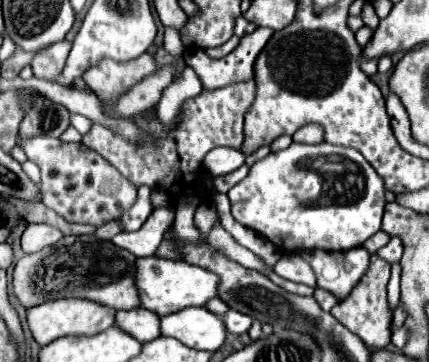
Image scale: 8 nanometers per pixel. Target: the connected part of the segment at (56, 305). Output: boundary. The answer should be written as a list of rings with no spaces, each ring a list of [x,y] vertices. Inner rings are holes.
[[[54,299],[28,309],[28,325],[38,341],[38,345],[48,345],[50,341],[66,335],[92,335],[108,329],[116,319],[116,309],[100,305],[90,299]]]

